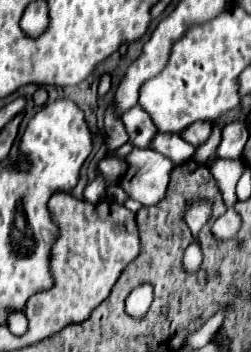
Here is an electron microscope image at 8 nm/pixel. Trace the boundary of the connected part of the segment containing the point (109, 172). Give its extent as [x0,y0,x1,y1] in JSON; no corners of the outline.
[98,156,126,184]

